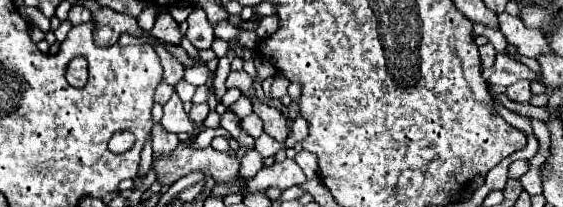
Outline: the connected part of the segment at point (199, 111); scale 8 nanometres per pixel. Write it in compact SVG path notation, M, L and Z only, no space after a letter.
M193 104L191 112L189 112L189 120L193 124L203 124L203 120L207 118L207 114L209 114L209 106L207 104Z

